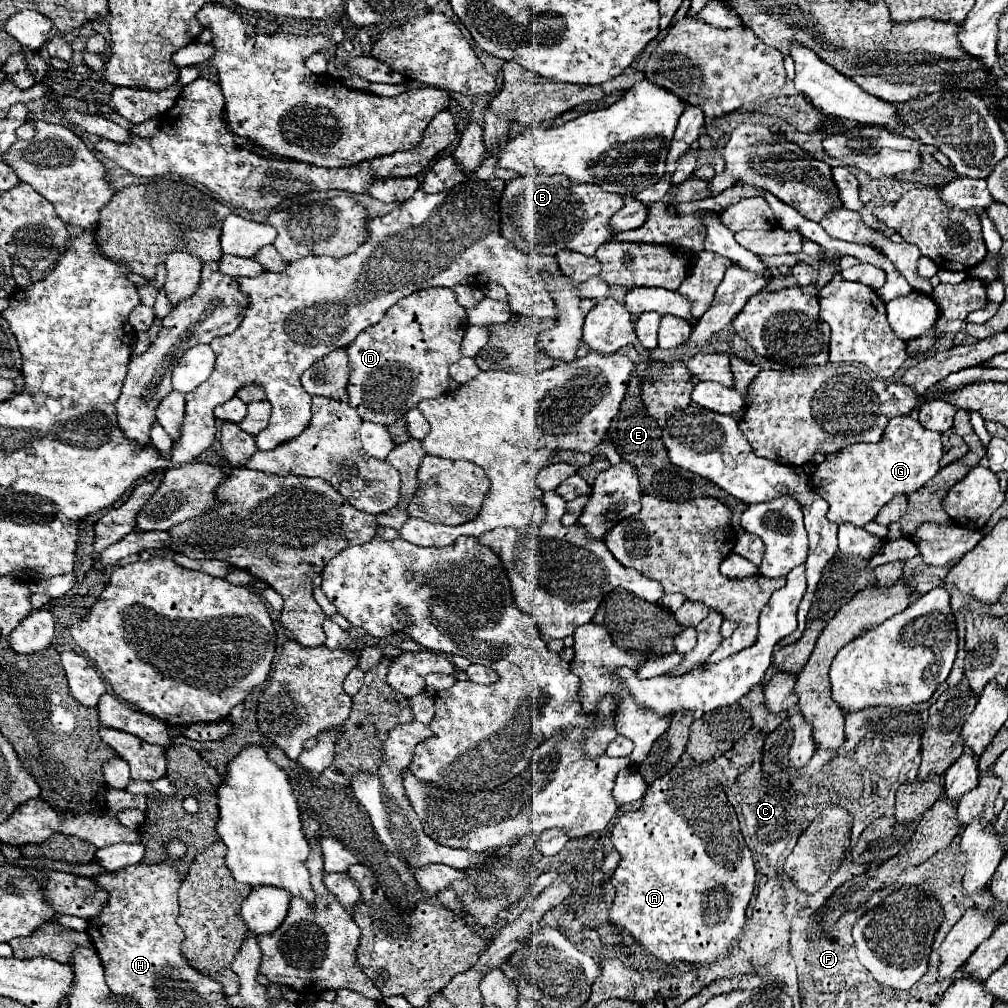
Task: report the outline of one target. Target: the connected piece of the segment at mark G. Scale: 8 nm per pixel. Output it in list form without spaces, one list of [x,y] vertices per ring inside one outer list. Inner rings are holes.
[[[902,415],[888,423],[884,429],[884,439],[878,443],[848,445],[844,453],[824,459],[816,473],[810,475],[810,483],[814,491],[828,501],[828,519],[832,523],[852,523],[856,527],[864,527],[866,523],[874,521],[882,505],[886,505],[894,495],[910,495],[930,481],[940,471],[940,457],[940,433],[922,429],[918,421]]]

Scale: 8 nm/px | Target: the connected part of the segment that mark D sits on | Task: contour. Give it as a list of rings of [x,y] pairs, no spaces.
[[[430,287],[424,291],[416,291],[404,299],[400,299],[392,309],[386,311],[378,325],[368,327],[364,333],[348,345],[350,357],[350,381],[348,381],[348,403],[356,407],[364,421],[390,425],[404,417],[406,411],[418,405],[422,399],[434,399],[446,393],[448,385],[448,367],[450,363],[460,359],[460,341],[464,337],[464,323],[468,327],[468,319],[464,307],[456,303],[456,295],[446,287]]]

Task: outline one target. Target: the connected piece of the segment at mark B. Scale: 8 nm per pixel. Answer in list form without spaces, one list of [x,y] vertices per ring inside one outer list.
[[[528,175],[506,183],[500,199],[502,235],[524,253],[554,255],[562,249],[578,251],[592,257],[594,251],[612,239],[608,219],[624,205],[622,195],[606,193],[598,185],[572,183],[560,175]]]

